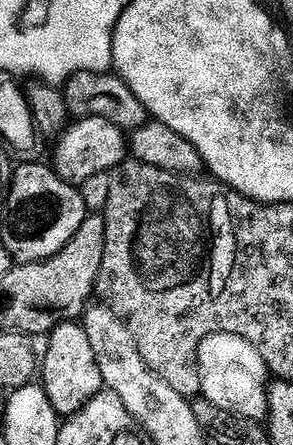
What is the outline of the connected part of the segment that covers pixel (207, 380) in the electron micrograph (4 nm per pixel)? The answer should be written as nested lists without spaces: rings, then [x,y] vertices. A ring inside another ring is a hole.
[[[215,332],[204,339],[197,354],[200,394],[213,407],[233,411],[257,422],[268,416],[270,373],[262,353],[238,334]]]

